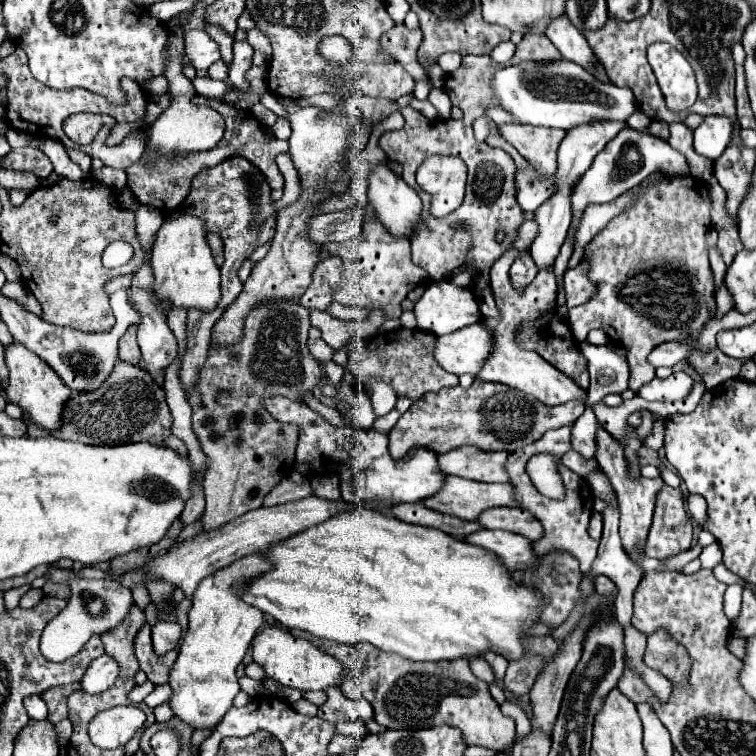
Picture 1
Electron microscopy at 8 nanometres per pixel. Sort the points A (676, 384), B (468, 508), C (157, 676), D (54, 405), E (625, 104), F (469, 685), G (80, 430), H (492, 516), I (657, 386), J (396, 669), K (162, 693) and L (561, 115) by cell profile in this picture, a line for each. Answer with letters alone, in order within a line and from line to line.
A I
B
C
D
E L
F J
G
H
K

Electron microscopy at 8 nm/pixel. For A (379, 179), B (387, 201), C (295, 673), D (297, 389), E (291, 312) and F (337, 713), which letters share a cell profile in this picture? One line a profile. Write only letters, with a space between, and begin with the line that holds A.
A B
C
D E
F

